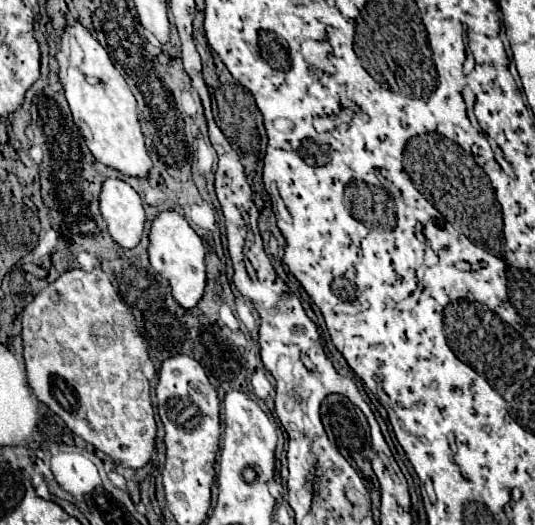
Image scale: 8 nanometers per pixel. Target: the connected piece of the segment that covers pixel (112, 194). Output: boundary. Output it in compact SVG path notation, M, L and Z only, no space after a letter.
M107 179L101 189L101 215L113 241L123 249L133 249L143 237L145 209L141 197L119 179Z

